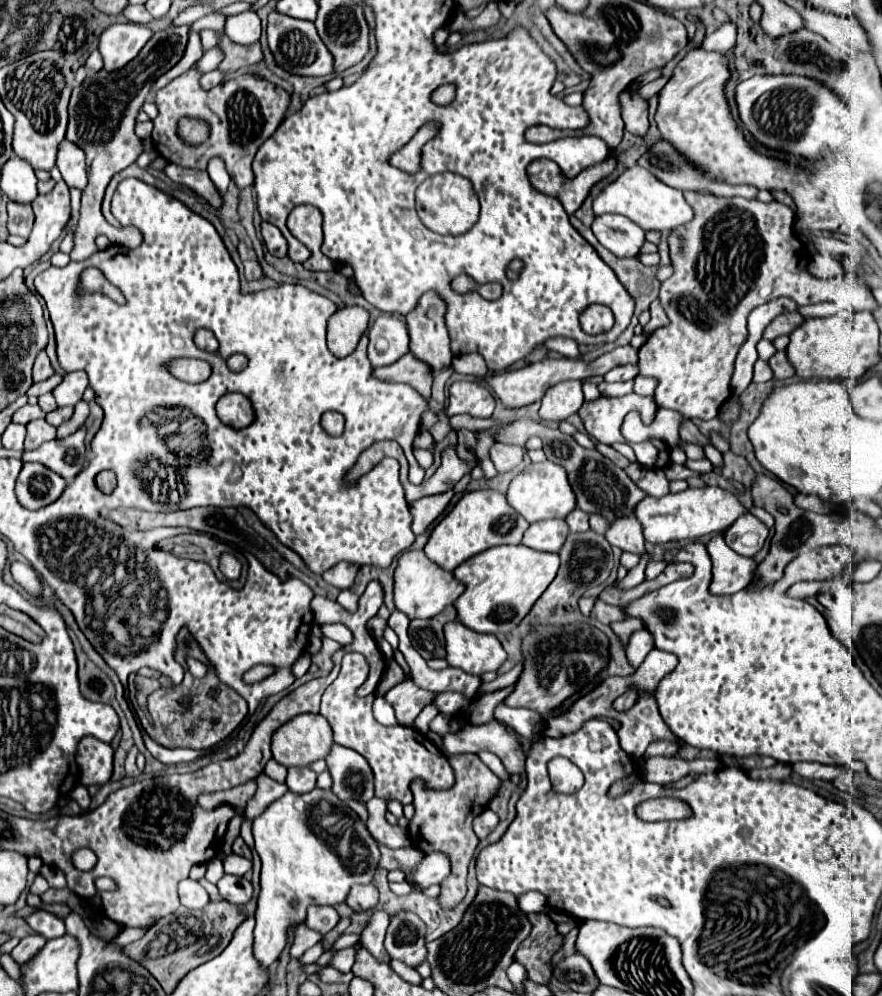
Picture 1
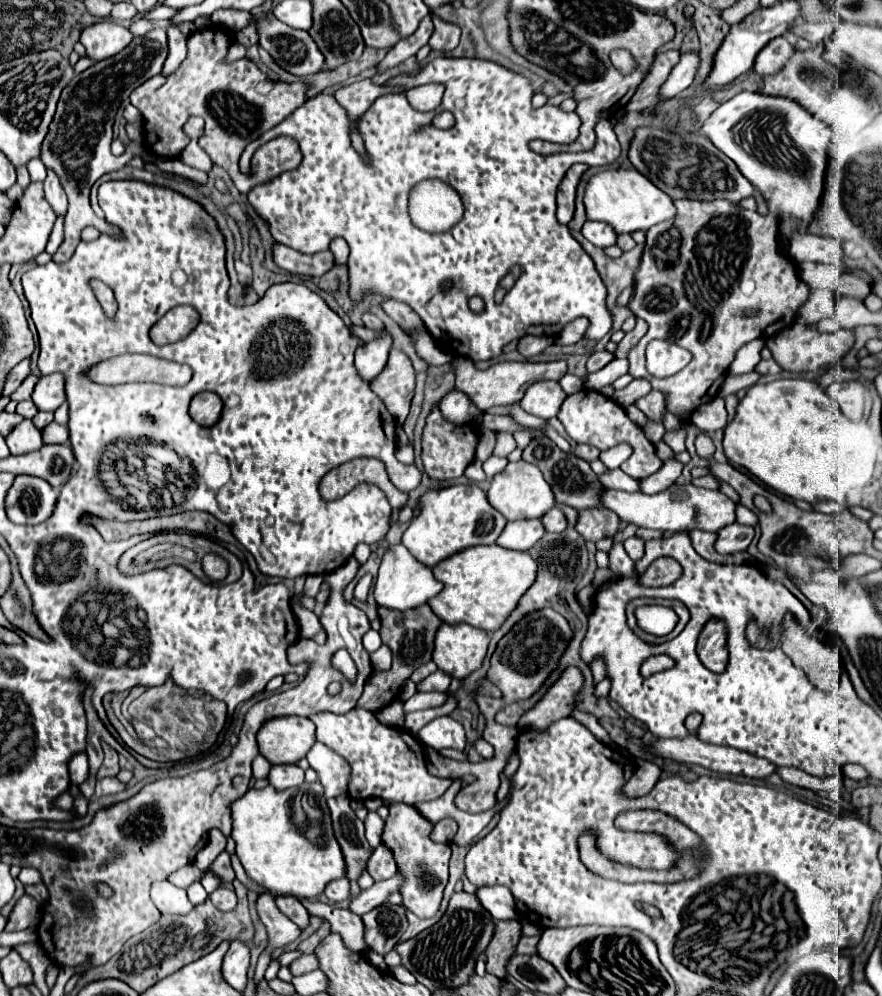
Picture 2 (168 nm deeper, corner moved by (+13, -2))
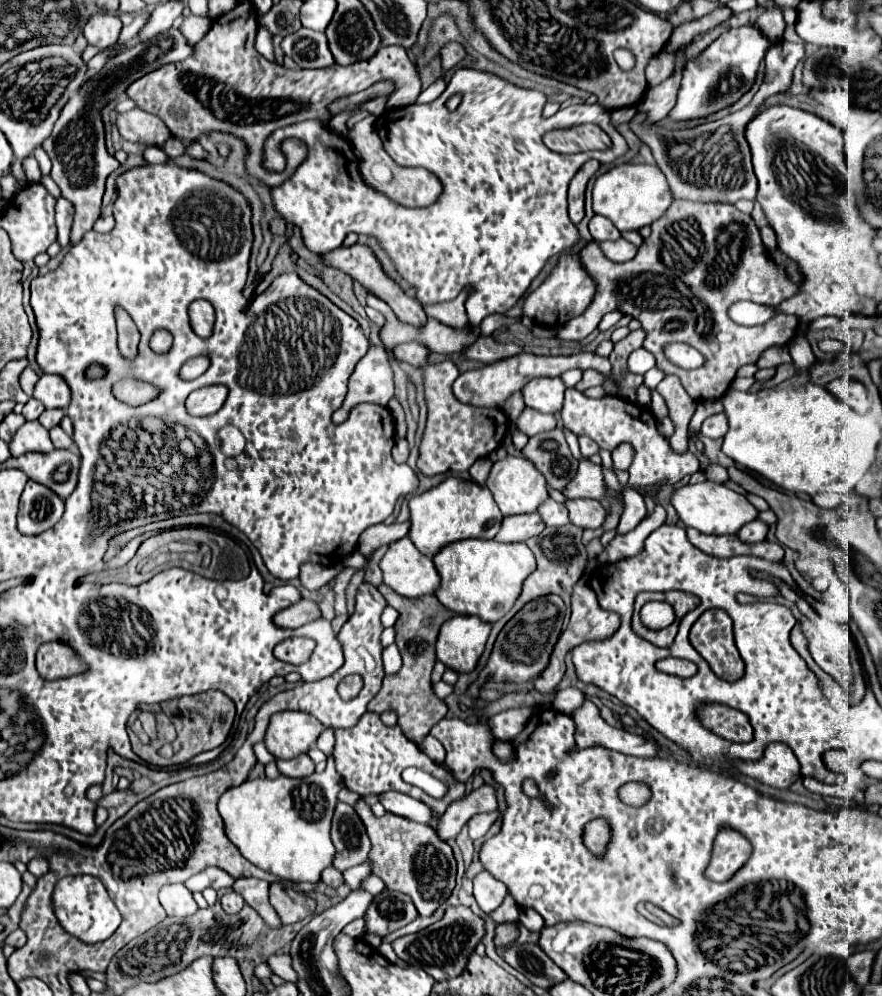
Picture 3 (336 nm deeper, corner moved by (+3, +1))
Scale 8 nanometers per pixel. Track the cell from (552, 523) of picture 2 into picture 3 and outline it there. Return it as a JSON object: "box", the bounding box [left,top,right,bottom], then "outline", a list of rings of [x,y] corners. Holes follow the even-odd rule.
{"box":[537,499,569,527],"outline":[[[553,499],[543,501],[543,505],[539,505],[537,513],[543,517],[545,525],[549,525],[549,527],[559,527],[559,525],[567,525],[569,523],[569,513],[567,513],[565,505],[557,503]]]}

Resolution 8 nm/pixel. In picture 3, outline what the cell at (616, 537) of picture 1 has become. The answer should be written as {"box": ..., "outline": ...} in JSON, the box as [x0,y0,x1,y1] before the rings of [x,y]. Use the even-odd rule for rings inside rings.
{"box":[565,499,605,529],"outline":[[[567,499],[565,507],[573,525],[583,529],[597,529],[605,521],[605,507],[595,499]]]}

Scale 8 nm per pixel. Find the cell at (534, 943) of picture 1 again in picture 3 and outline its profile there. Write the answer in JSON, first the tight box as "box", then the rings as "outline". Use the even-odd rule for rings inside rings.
{"box":[495,923,519,945],"outline":[[[503,923],[497,927],[497,935],[495,935],[495,945],[511,945],[515,943],[519,931],[517,931],[517,923]]]}

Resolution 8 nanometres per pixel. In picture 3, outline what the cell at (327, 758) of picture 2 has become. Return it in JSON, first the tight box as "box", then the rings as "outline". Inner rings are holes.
{"box":[317,729,335,755],"outline":[[[325,729],[319,739],[317,739],[317,747],[325,753],[331,755],[333,753],[333,745],[335,745],[335,729]]]}

